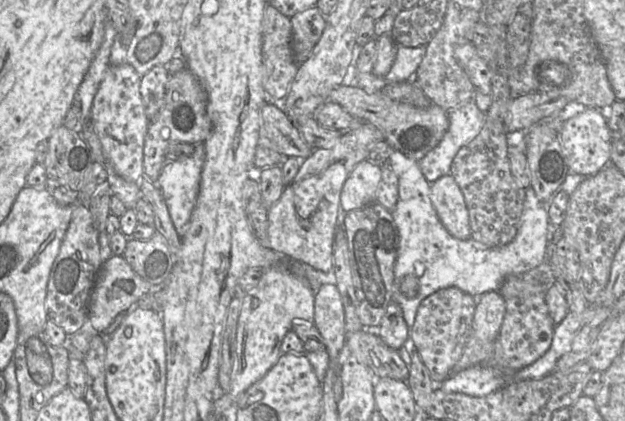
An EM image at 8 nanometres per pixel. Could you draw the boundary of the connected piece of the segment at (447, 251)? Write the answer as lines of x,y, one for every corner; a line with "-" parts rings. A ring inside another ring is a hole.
393,151
388,163
398,177
399,186
399,198
392,211
400,233
392,301
401,306
409,328
415,323
421,302
440,289
456,287
478,300
489,291
499,291
508,276
544,266
549,232
547,204
538,200
530,186
524,188
523,212
515,238
506,245
488,247
472,238
457,239
446,230
430,198
431,184
423,176
417,161
399,151
-
409,274
415,275
420,282
420,291
415,297
409,297
401,290
401,281

